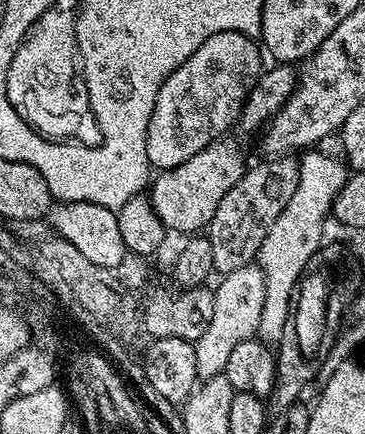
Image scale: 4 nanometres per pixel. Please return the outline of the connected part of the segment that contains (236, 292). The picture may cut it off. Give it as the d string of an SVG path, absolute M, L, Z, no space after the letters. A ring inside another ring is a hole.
M252 262L243 269L224 275L219 285L214 285L213 318L205 334L194 341L195 365L199 380L222 376L232 351L239 343L256 339L261 322L261 310L265 306L265 278L258 263Z

